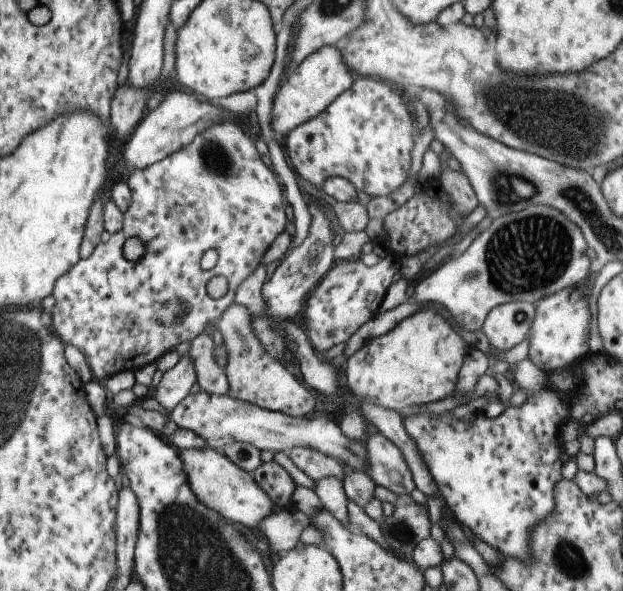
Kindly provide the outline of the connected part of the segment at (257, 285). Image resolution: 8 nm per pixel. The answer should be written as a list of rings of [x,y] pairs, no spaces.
[[[260,264],[252,276],[240,286],[236,294],[235,302],[245,305],[255,317],[261,317],[268,308],[262,293],[265,280],[267,280],[267,268]]]

